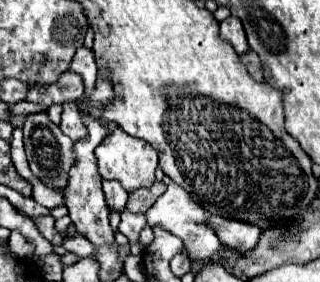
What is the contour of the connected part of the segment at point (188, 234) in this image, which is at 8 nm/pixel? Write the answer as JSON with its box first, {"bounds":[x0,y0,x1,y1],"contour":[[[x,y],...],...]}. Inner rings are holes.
{"bounds":[145,182,221,260],"contour":[[[171,182],[167,186],[167,192],[157,198],[157,202],[147,210],[145,216],[147,216],[147,226],[151,226],[151,228],[161,226],[163,230],[179,236],[185,244],[185,252],[189,254],[189,258],[205,260],[205,258],[211,258],[221,252],[219,238],[215,236],[215,232],[211,232],[211,228],[207,228],[205,210],[197,202],[193,202],[193,198],[175,182]]]}

